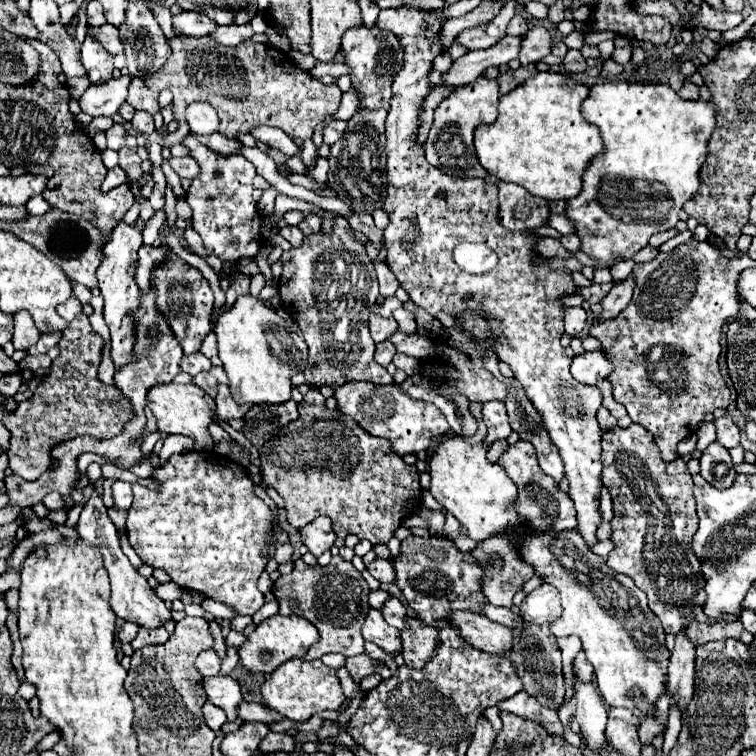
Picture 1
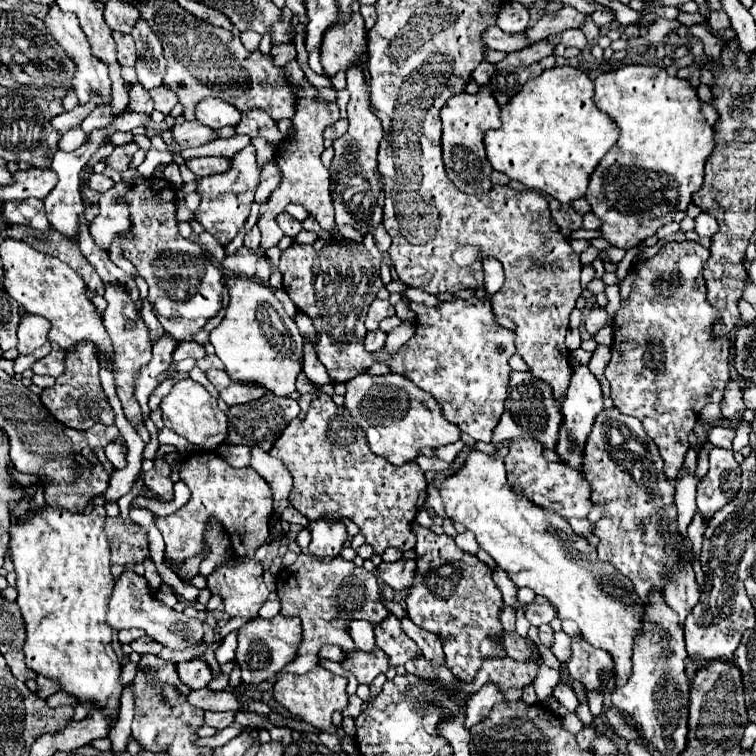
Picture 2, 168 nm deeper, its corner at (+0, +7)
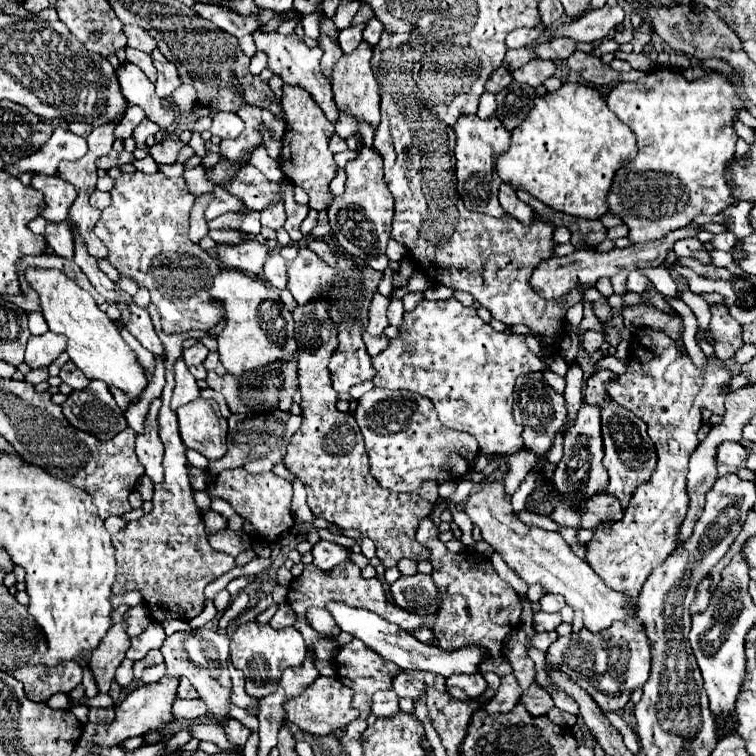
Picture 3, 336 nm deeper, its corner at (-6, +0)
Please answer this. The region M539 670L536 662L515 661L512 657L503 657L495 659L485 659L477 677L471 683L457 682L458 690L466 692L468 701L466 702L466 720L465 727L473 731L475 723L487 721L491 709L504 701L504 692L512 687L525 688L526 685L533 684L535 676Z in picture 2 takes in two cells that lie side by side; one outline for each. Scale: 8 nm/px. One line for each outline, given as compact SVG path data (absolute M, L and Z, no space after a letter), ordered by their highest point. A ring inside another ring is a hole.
M512 657L485 659L477 677L471 683L457 682L458 690L473 695L486 683L496 683L500 691L505 692L512 687L525 688L533 684L539 670L536 662L515 661Z
M490 682L483 685L473 695L468 696L465 727L473 731L473 725L487 721L491 709L503 701L504 692L500 691L498 684Z

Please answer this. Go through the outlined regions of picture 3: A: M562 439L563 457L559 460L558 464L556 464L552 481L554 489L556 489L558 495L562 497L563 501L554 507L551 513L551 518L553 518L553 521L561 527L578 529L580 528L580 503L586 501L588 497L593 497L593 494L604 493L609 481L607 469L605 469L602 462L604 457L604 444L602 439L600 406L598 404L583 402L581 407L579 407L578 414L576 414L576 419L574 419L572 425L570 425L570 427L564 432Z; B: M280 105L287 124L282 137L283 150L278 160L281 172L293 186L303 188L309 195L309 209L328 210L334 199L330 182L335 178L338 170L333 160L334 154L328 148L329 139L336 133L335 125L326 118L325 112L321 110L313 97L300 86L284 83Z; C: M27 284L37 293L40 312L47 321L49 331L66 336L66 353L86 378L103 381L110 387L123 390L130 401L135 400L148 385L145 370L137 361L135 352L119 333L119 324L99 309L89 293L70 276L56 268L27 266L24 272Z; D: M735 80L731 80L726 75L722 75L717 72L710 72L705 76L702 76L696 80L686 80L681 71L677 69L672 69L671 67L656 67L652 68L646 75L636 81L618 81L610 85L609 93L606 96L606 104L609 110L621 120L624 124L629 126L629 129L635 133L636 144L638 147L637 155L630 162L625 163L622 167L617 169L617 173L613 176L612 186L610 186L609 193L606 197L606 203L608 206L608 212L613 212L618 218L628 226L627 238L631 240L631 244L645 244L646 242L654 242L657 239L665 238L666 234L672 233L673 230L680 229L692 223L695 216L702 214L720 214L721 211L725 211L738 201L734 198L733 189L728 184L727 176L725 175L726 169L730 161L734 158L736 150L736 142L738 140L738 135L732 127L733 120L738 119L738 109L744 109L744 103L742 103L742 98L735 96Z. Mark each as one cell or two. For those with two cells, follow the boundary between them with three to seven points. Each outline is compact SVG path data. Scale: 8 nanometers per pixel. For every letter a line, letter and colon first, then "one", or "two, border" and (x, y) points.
A: one
B: one
C: one
D: one

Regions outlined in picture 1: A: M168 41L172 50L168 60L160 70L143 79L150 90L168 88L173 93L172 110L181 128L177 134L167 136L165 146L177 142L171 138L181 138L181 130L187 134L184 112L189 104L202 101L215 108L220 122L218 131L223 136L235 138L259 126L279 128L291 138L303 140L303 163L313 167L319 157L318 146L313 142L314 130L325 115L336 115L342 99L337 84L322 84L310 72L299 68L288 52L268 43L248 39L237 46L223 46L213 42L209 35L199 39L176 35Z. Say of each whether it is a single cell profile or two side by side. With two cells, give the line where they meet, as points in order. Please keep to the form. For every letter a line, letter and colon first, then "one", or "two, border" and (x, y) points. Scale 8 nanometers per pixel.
A: one

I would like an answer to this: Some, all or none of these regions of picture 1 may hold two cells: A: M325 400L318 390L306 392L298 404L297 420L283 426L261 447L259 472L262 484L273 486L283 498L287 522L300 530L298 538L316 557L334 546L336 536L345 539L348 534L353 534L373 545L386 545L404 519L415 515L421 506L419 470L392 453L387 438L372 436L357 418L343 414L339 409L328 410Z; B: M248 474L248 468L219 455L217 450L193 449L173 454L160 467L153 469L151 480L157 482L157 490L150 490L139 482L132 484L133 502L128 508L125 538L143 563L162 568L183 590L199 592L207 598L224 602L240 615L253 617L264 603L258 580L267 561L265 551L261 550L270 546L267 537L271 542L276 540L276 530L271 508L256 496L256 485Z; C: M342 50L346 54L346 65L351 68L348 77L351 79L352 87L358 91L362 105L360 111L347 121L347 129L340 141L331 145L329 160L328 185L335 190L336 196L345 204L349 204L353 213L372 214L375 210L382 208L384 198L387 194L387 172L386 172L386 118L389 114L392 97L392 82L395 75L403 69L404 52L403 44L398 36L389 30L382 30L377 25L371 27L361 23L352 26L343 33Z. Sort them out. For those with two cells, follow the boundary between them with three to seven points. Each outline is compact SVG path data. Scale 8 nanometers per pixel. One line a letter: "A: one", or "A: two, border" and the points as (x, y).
A: two, border (299, 529), (318, 515), (326, 515), (336, 535)
B: one
C: one

